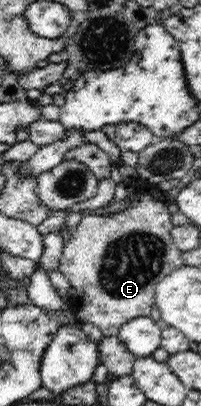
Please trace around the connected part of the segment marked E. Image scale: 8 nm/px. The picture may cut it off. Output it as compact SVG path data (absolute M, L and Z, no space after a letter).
M139 175L129 184L134 191L126 197L125 208L114 213L85 214L82 217L70 239L65 241L58 267L76 291L71 303L78 322L90 321L104 336L117 336L127 321L150 316L150 307L155 303L156 284L184 265L182 251L170 239L174 224L165 193L157 185L149 185Z

